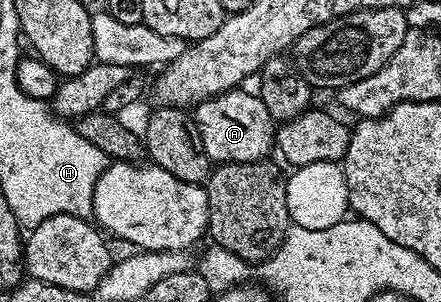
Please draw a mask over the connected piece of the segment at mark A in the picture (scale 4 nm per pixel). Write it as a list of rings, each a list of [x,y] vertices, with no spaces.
[[[244,88],[228,90],[216,98],[197,102],[194,117],[198,124],[198,136],[202,136],[202,148],[214,164],[221,162],[263,162],[273,153],[276,144],[276,126],[259,93],[247,94]]]

